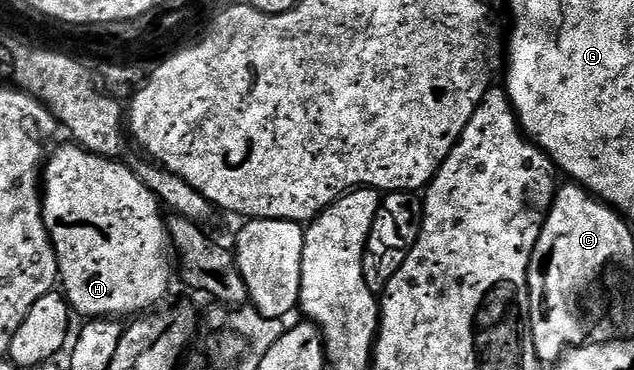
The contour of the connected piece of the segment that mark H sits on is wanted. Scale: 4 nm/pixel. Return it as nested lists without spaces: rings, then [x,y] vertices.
[[[77,144],[69,145],[60,147],[55,154],[53,151],[47,157],[44,163],[44,193],[42,195],[42,219],[46,221],[46,231],[50,234],[50,243],[54,246],[54,251],[58,257],[61,293],[70,303],[70,309],[75,315],[87,314],[85,317],[90,320],[122,320],[125,319],[125,314],[138,316],[143,312],[153,311],[157,307],[154,305],[170,290],[170,274],[172,278],[170,233],[166,231],[163,207],[156,195],[127,168],[125,162],[113,158],[102,158],[99,154],[90,154]]]

